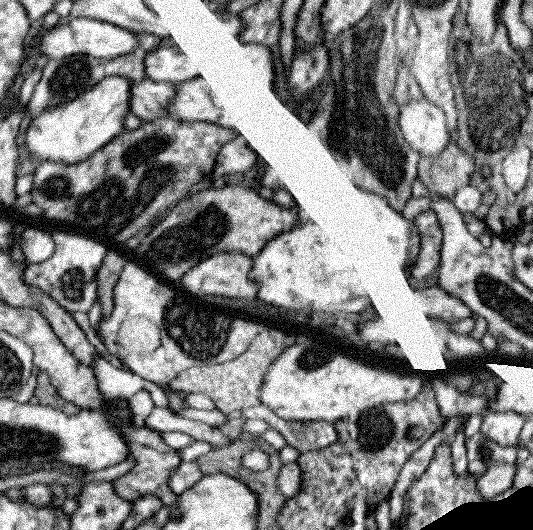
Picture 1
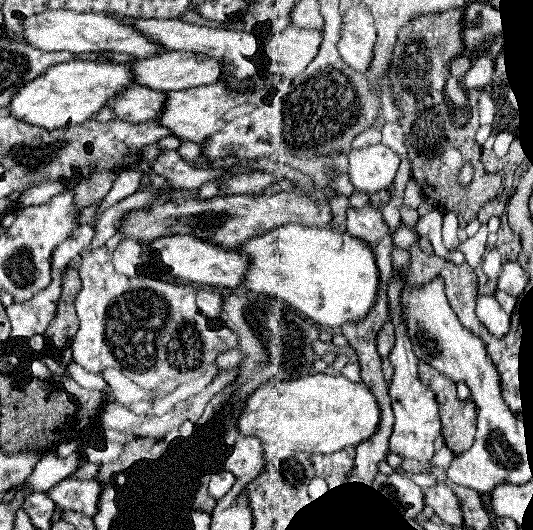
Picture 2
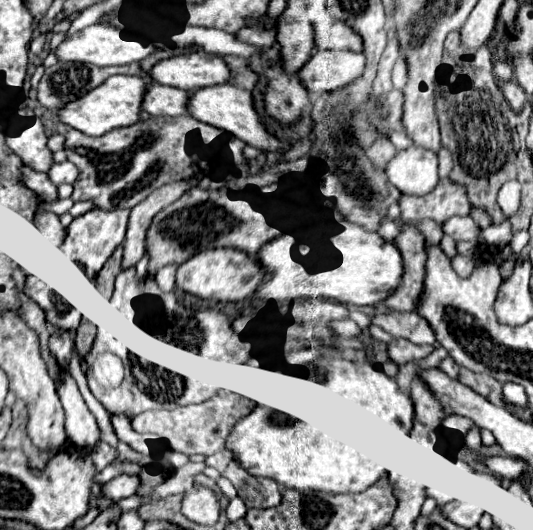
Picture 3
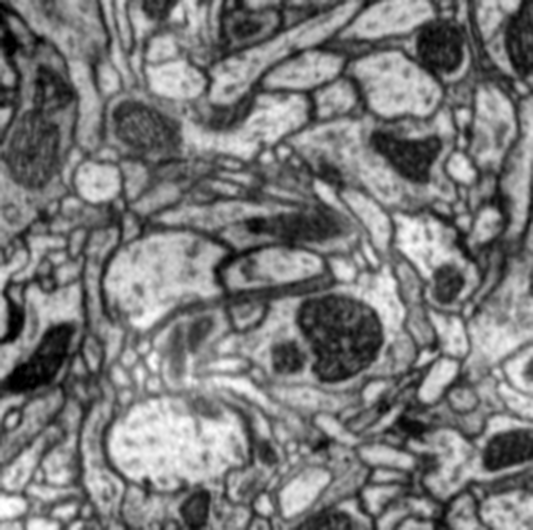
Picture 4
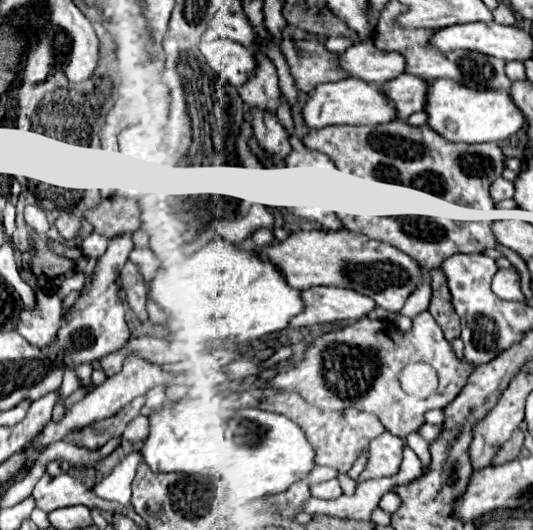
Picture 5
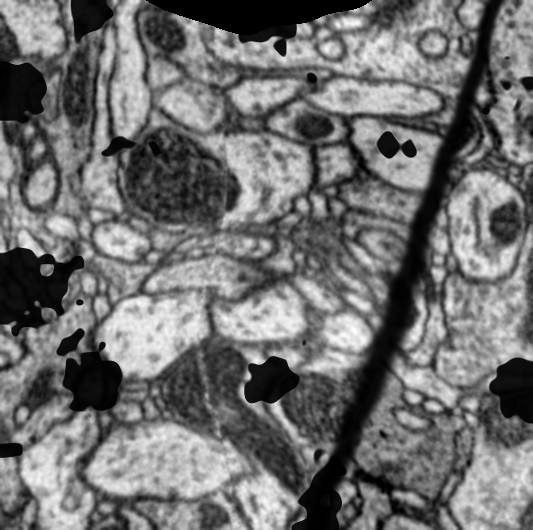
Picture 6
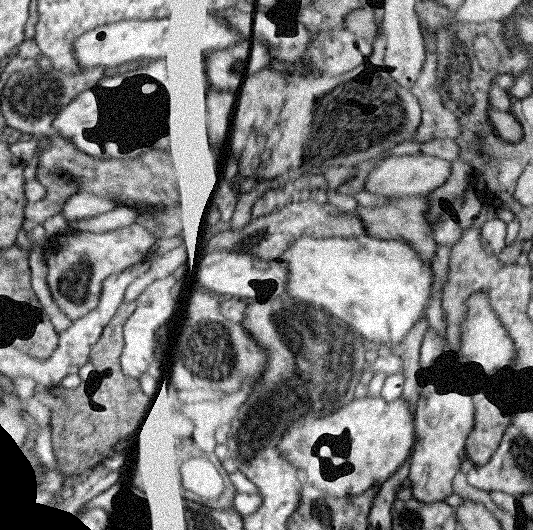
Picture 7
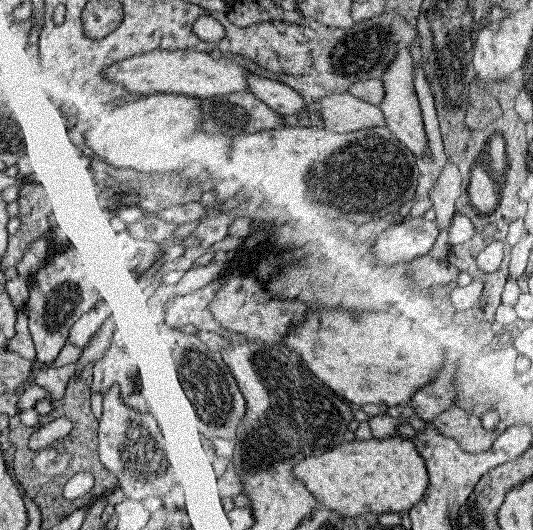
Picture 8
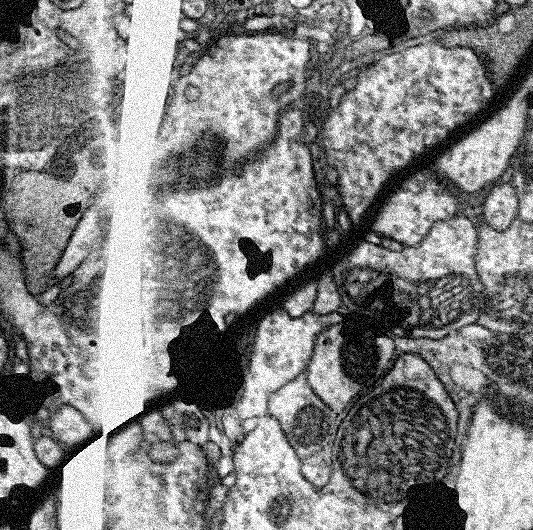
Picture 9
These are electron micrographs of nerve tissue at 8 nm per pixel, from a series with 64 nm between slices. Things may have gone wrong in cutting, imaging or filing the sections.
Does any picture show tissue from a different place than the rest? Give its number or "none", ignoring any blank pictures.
9

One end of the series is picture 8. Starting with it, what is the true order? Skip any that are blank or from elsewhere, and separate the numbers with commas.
8, 6, 7, 2, 4, 3, 1, 5

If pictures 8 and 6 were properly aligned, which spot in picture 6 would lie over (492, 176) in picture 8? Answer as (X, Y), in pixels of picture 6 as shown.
(31, 169)

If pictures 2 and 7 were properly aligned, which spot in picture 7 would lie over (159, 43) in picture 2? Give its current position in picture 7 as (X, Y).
(216, 30)

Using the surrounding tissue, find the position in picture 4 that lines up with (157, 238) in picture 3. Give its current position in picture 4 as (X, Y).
(361, 244)

